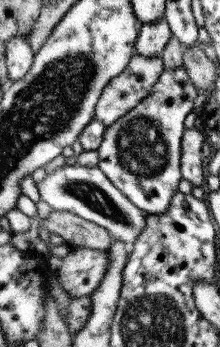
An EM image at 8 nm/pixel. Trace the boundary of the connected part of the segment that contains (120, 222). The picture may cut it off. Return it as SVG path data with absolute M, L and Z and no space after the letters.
M78 163L47 174L37 186L40 200L56 211L69 211L108 230L111 236L132 247L146 227L146 212L132 204L98 167Z

